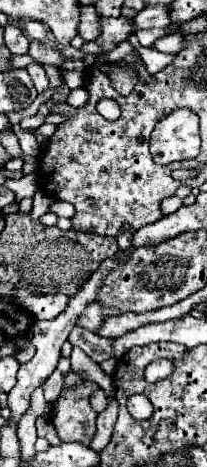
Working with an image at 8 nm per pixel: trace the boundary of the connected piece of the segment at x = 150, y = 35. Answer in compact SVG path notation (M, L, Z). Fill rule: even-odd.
M171 24L169 28L163 28L163 30L161 30L161 28L159 28L159 30L137 30L137 32L135 32L135 36L139 38L139 44L141 44L141 46L151 48L151 46L153 46L153 42L155 42L157 38L165 36L165 32L167 32L167 30L171 30L171 28L177 28L177 26L175 26L175 24Z

